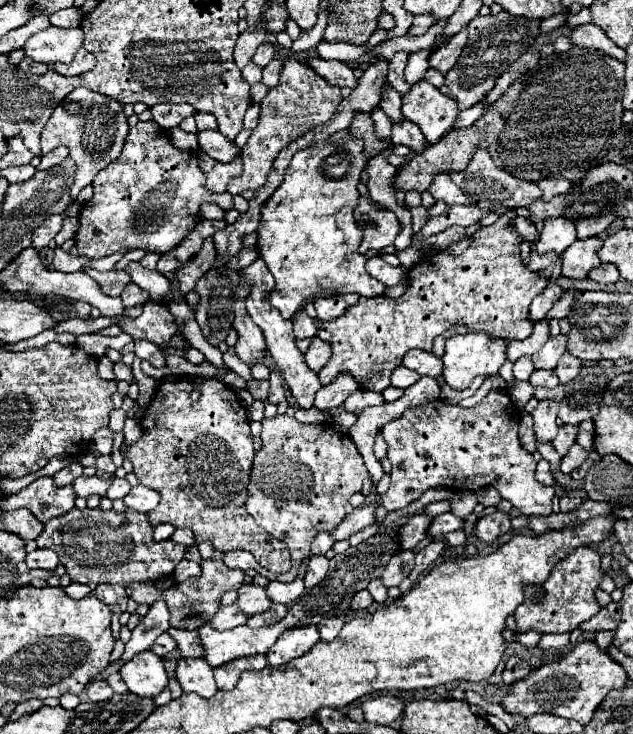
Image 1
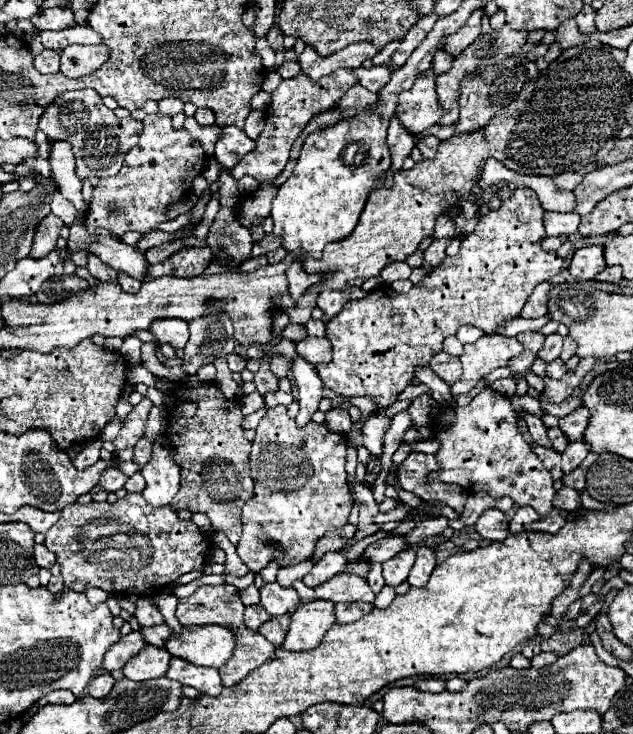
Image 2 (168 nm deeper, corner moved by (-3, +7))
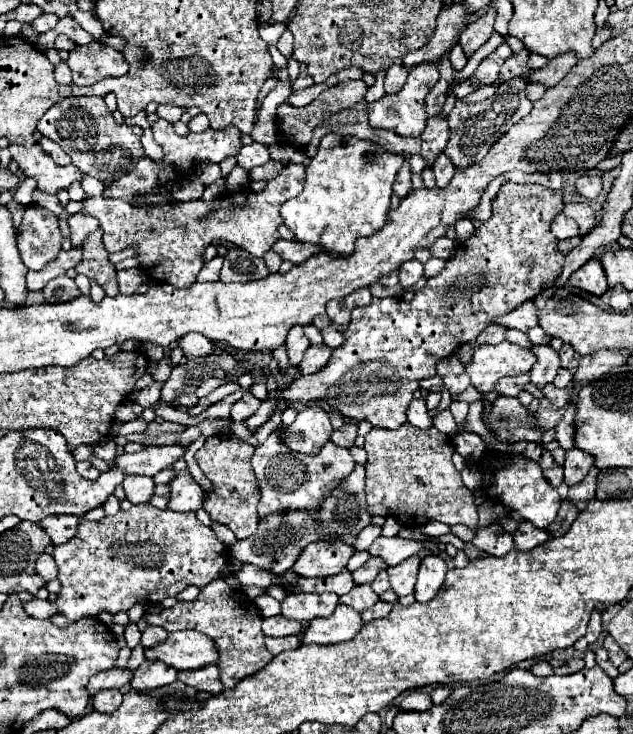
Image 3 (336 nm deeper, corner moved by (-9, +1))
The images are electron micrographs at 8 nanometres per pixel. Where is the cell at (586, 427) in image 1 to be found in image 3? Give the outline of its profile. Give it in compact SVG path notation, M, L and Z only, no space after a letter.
M569 404L567 410L565 410L565 416L563 420L555 426L555 432L557 432L557 442L569 450L575 446L575 416L577 416L577 406L575 404Z

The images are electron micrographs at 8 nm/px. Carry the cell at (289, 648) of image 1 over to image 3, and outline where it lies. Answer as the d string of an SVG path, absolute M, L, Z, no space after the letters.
M339 604L327 618L315 618L301 634L303 644L339 644L351 640L363 626L359 612Z

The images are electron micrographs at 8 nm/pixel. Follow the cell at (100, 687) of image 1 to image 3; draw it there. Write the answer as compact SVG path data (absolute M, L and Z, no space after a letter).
M99 690L93 696L93 708L97 712L113 712L121 704L123 694L119 690Z

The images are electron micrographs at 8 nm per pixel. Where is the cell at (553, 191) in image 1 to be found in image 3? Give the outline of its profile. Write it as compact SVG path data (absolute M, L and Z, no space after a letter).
M584 174L575 182L575 188L578 192L581 192L587 200L595 198L599 192L601 192L601 178L599 176L590 176Z

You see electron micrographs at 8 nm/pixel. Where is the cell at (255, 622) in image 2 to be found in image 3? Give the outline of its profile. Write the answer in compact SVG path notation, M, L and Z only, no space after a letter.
M283 616L263 618L265 636L291 636L291 634L299 634L301 630L303 630L301 622L291 622L291 620L285 620Z

